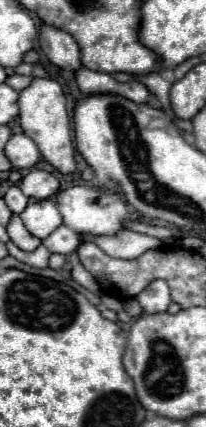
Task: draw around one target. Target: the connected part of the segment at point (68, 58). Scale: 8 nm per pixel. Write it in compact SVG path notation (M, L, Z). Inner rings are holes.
M42 26L40 28L40 46L44 50L44 54L48 56L48 60L56 66L60 66L62 70L78 70L78 66L82 66L80 62L80 50L78 44L74 42L74 38L58 28L52 26Z

